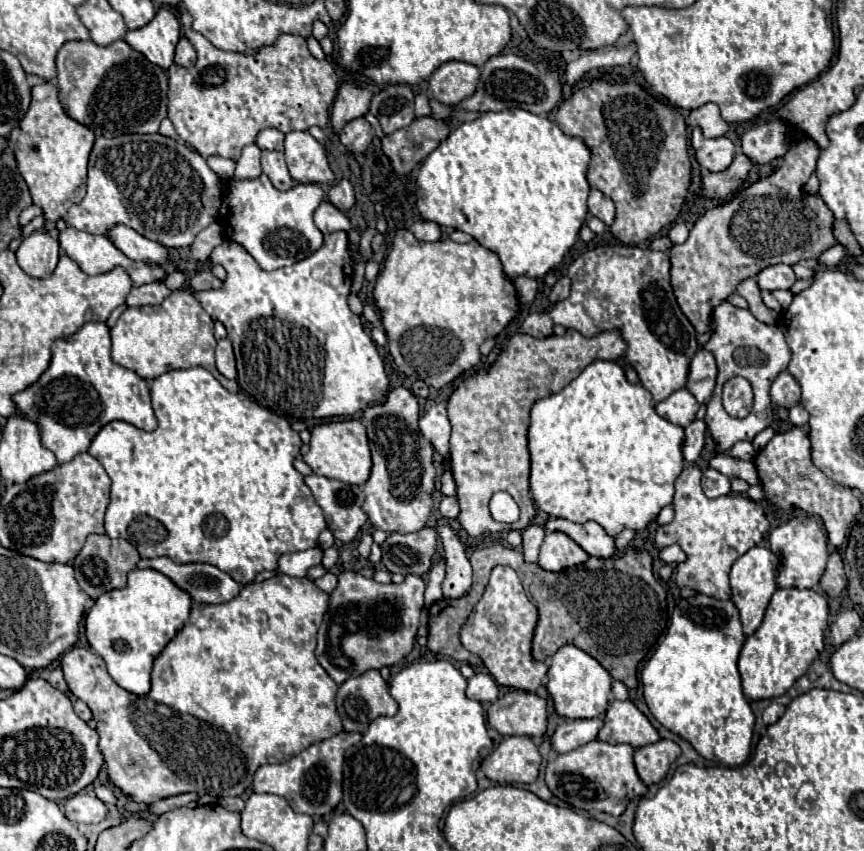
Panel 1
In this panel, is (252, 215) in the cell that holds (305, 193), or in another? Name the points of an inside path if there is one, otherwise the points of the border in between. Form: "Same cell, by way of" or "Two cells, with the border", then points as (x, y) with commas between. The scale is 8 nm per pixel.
Same cell, by way of (294, 202), (284, 198)

